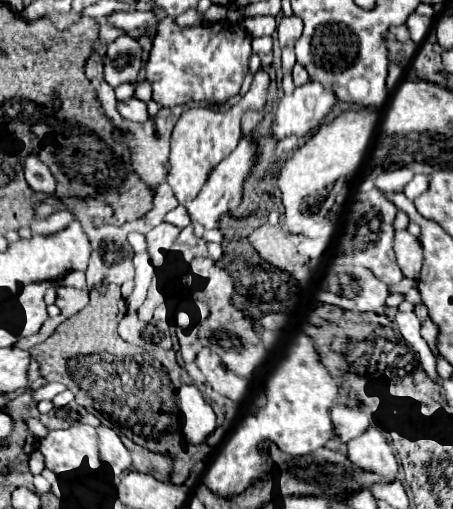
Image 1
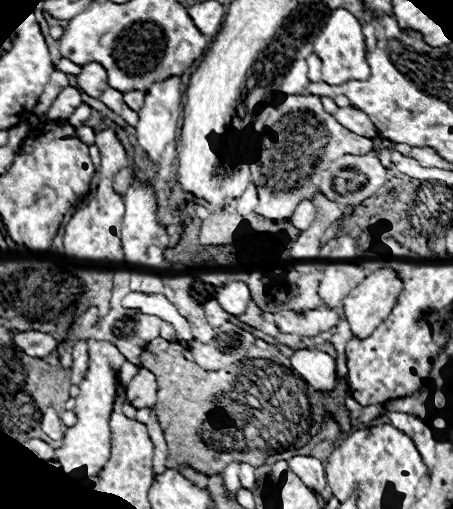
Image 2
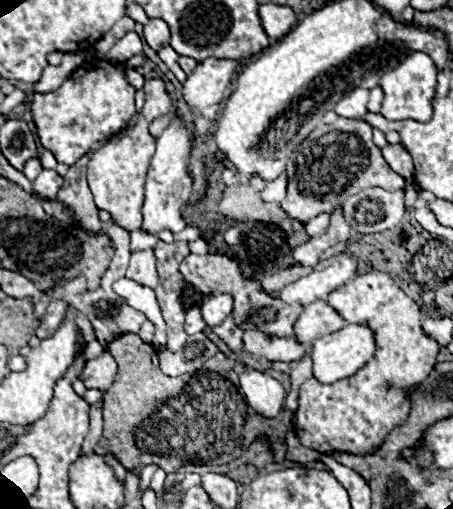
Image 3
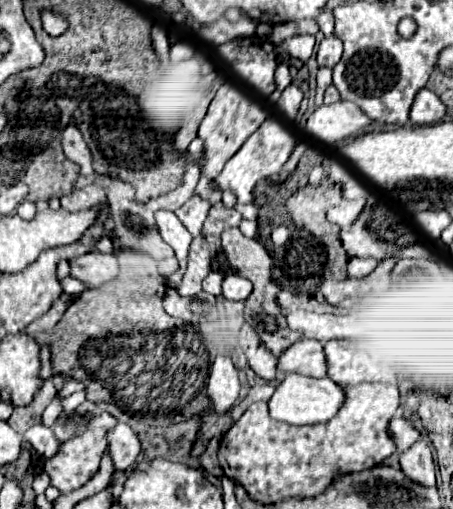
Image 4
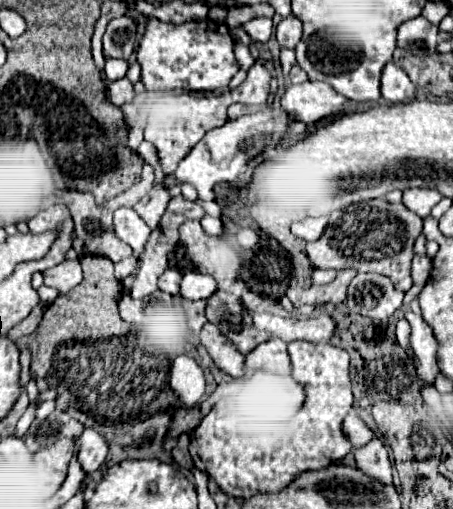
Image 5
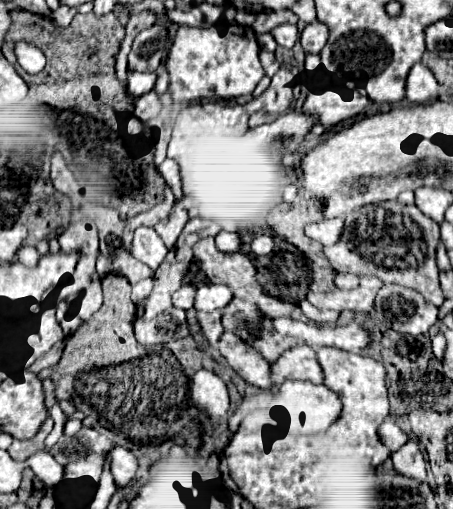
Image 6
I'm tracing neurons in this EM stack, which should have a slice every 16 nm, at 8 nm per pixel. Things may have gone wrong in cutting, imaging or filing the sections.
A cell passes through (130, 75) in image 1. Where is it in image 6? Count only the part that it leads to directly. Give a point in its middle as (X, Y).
(146, 54)

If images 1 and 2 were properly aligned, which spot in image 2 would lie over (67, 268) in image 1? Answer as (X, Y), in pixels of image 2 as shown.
(115, 376)

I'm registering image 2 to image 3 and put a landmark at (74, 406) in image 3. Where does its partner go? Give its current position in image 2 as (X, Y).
(132, 432)

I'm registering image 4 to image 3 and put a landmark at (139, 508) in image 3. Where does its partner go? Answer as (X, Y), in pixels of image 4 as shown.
(37, 415)

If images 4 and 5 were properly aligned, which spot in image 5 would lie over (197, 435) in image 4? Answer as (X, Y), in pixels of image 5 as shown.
(165, 431)

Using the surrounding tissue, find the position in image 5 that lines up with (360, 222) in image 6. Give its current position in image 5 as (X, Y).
(346, 218)

